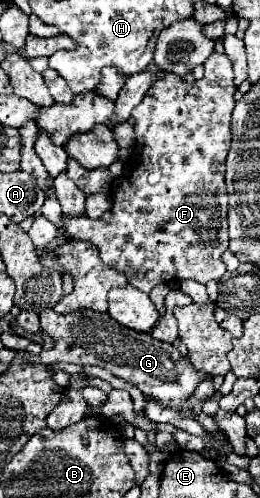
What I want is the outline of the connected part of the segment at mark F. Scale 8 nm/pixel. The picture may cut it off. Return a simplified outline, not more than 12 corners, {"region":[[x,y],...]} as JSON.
{"region":[[233,65],[133,109],[111,223],[73,239],[149,293],[219,281]]}

